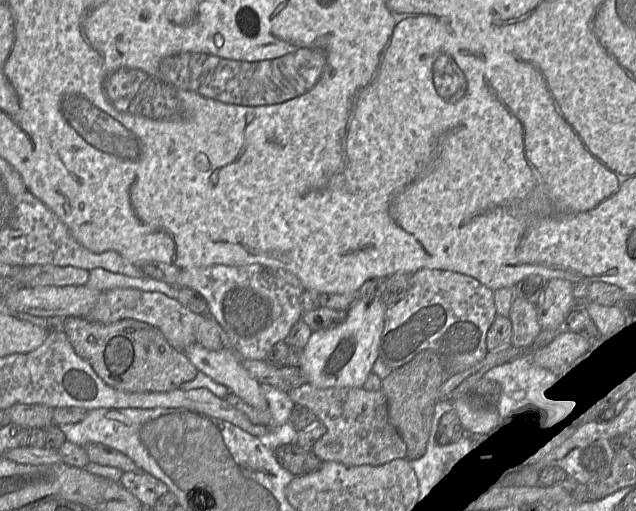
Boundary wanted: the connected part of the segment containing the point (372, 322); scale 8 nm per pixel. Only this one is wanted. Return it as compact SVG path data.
M356 300L342 323L332 329L312 332L299 366L307 383L317 388L363 387L378 358L386 308L381 300Z

